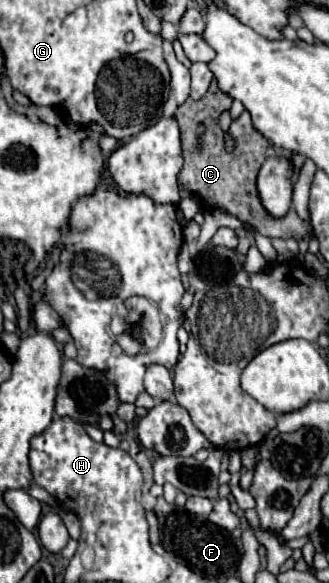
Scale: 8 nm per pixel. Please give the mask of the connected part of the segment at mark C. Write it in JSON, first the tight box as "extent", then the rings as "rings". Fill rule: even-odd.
{"extent":[175,79,311,241],"rings":[[[213,79],[211,87],[209,87],[209,91],[203,99],[193,101],[189,97],[175,111],[175,119],[177,119],[179,131],[181,131],[181,151],[183,151],[183,169],[179,173],[181,185],[187,191],[197,193],[205,207],[227,211],[229,215],[235,215],[237,219],[251,223],[265,237],[295,239],[295,241],[311,237],[307,221],[303,221],[293,209],[283,219],[273,219],[263,209],[263,205],[259,201],[259,195],[257,195],[257,189],[255,189],[255,179],[257,179],[257,169],[265,161],[265,151],[269,147],[269,141],[263,135],[259,135],[259,131],[253,127],[249,117],[239,117],[231,123],[229,135],[231,135],[235,147],[233,147],[233,151],[225,149],[225,133],[219,127],[219,115],[223,111],[223,101],[221,101],[223,97],[229,97],[229,95],[223,93],[219,89],[217,81]],[[201,121],[205,123],[207,131],[203,135],[203,151],[197,153],[195,151],[195,139],[197,139],[195,137],[195,127]]]}

